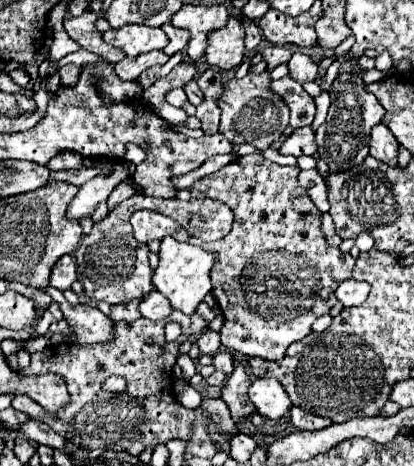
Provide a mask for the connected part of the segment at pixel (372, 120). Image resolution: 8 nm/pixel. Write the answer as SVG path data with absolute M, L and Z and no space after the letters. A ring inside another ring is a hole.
M340 73L328 91L332 103L326 121L316 131L318 155L328 161L330 171L344 171L360 163L368 155L370 129L382 121L384 109L378 99L366 91L366 81L356 73Z

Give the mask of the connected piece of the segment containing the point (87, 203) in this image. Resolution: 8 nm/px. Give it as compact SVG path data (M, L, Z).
M116 161L114 163L114 171L104 177L104 175L98 175L90 181L86 181L80 191L76 193L76 197L70 201L68 209L66 209L66 219L72 219L72 221L80 221L84 217L92 217L94 209L98 203L106 201L108 195L112 193L112 189L124 181L126 177L132 177L134 173L134 165L128 163L128 161Z

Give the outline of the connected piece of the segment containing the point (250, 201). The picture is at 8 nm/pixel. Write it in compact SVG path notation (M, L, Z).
M254 153L246 157L236 157L224 169L202 177L188 189L176 191L178 199L210 197L226 203L232 209L234 229L214 243L204 243L196 237L190 237L190 233L186 233L186 229L182 229L176 221L156 211L136 211L130 217L134 237L138 239L138 243L148 243L148 237L162 241L166 235L170 235L178 241L186 241L190 245L194 243L206 251L218 253L218 261L214 263L210 277L212 277L212 295L216 297L224 315L224 327L220 331L222 345L246 357L280 361L286 355L288 345L304 339L312 331L312 323L320 315L326 315L336 305L338 299L334 295L334 289L338 287L338 283L344 279L352 279L354 257L326 243L320 231L320 211L316 209L308 193L298 185L298 173L300 173L298 167L282 167L272 161L266 161L260 153Z

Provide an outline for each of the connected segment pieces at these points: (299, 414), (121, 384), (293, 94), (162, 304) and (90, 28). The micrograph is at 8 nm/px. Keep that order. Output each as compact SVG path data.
M292 407L292 409L290 409L290 421L292 421L292 425L294 425L296 429L300 429L300 431L318 431L318 429L324 429L324 427L332 425L332 421L326 421L324 417L306 413L306 411L302 411L300 407Z
M118 375L110 376L110 379L104 383L106 391L114 391L114 393L124 393L126 391L127 383L125 379Z
M282 77L278 81L272 81L270 89L274 89L278 95L282 95L284 101L290 105L290 125L292 125L292 129L312 125L314 115L316 115L316 103L302 89L300 83L292 81L290 77Z
M152 291L150 297L146 297L140 305L142 317L152 319L152 321L166 319L170 315L170 311L172 311L170 301L166 301L166 297L162 297L162 293L158 293L158 291Z
M84 11L84 15L80 17L72 17L68 21L64 21L64 29L66 33L82 45L82 49L86 51L92 51L104 59L108 59L110 63L118 63L122 61L126 55L120 51L120 49L114 49L114 45L108 45L104 39L102 39L102 33L96 29L96 13L92 11Z

